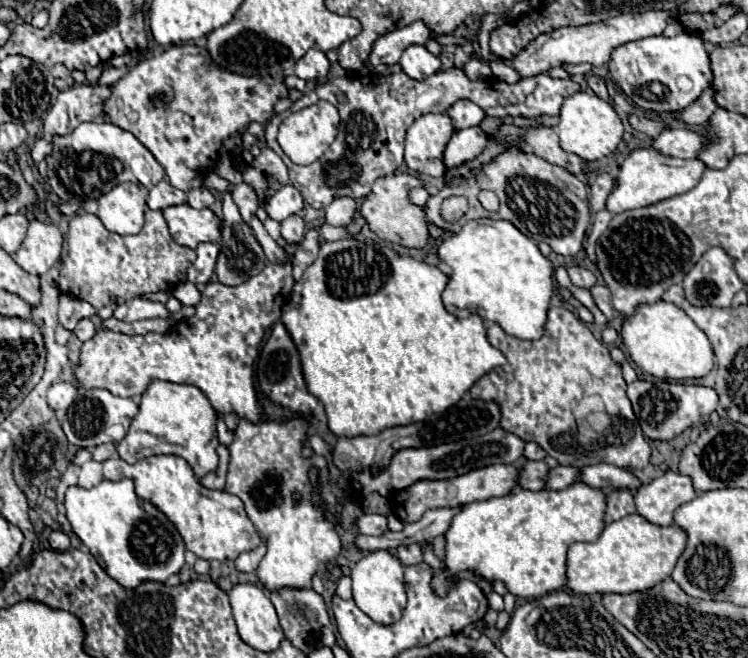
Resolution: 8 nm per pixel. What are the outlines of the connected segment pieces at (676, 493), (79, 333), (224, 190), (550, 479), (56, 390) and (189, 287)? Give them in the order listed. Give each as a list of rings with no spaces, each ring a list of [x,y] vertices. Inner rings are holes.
[[[666,471],[662,477],[642,485],[634,495],[638,513],[656,525],[672,525],[674,511],[694,497],[692,477],[674,471]]]
[[[80,319],[78,325],[76,325],[76,329],[74,329],[74,335],[76,335],[80,341],[92,339],[94,333],[96,333],[96,327],[94,327],[94,323],[92,323],[90,319]]]
[[[210,173],[206,177],[206,181],[210,183],[210,187],[218,189],[224,199],[222,199],[222,211],[224,211],[224,221],[222,221],[222,243],[220,243],[220,255],[216,261],[216,275],[218,281],[224,285],[240,285],[244,281],[248,281],[252,275],[258,275],[264,265],[266,265],[266,255],[260,247],[260,243],[256,241],[250,225],[244,223],[244,219],[240,217],[240,211],[236,207],[236,203],[232,201],[232,197],[228,195],[228,181],[218,177],[216,173]]]
[[[556,465],[548,471],[548,477],[546,477],[546,489],[564,489],[572,483],[576,483],[576,471],[574,467],[562,467],[562,465]]]
[[[54,383],[48,389],[48,405],[56,411],[56,409],[68,409],[72,405],[72,401],[76,399],[78,389],[72,383]]]
[[[180,283],[174,291],[172,291],[172,295],[180,301],[180,303],[184,303],[184,305],[196,305],[198,301],[200,301],[200,291],[196,289],[196,285],[194,283]]]

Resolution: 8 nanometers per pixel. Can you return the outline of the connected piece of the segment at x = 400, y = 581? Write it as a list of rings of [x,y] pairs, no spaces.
[[[374,551],[362,557],[352,569],[352,589],[356,605],[376,623],[392,625],[400,619],[406,607],[406,593],[404,593],[404,565],[396,555],[390,551]]]

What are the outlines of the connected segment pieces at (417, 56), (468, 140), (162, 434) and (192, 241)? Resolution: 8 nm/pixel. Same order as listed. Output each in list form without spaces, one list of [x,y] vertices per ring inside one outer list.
[[[408,45],[402,53],[400,67],[412,79],[426,79],[440,71],[440,59],[432,55],[424,45]]]
[[[468,127],[462,131],[454,131],[446,153],[444,153],[444,163],[448,169],[458,167],[466,161],[472,161],[480,151],[484,149],[488,135],[480,127]]]
[[[150,381],[142,393],[140,413],[132,419],[128,435],[116,443],[120,457],[126,463],[134,461],[134,449],[142,447],[142,457],[170,453],[188,461],[194,475],[200,479],[218,467],[218,437],[216,437],[216,411],[206,395],[194,385],[178,385],[168,381]]]
[[[188,203],[164,209],[164,219],[176,243],[196,249],[198,243],[220,241],[220,219],[210,209],[194,209]]]

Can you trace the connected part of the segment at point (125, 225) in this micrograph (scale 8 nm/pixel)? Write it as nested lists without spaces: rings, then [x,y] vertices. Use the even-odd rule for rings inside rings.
[[[120,183],[100,195],[98,217],[104,227],[118,235],[136,235],[144,225],[148,189],[136,183]]]

